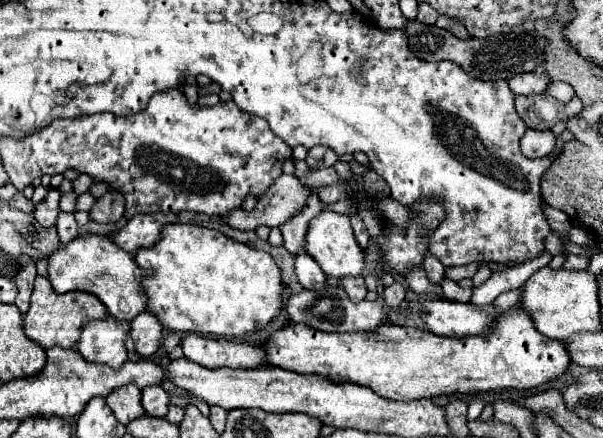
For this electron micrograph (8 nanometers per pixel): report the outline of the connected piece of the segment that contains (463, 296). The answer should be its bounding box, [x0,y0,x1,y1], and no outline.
[438,277,472,303]

